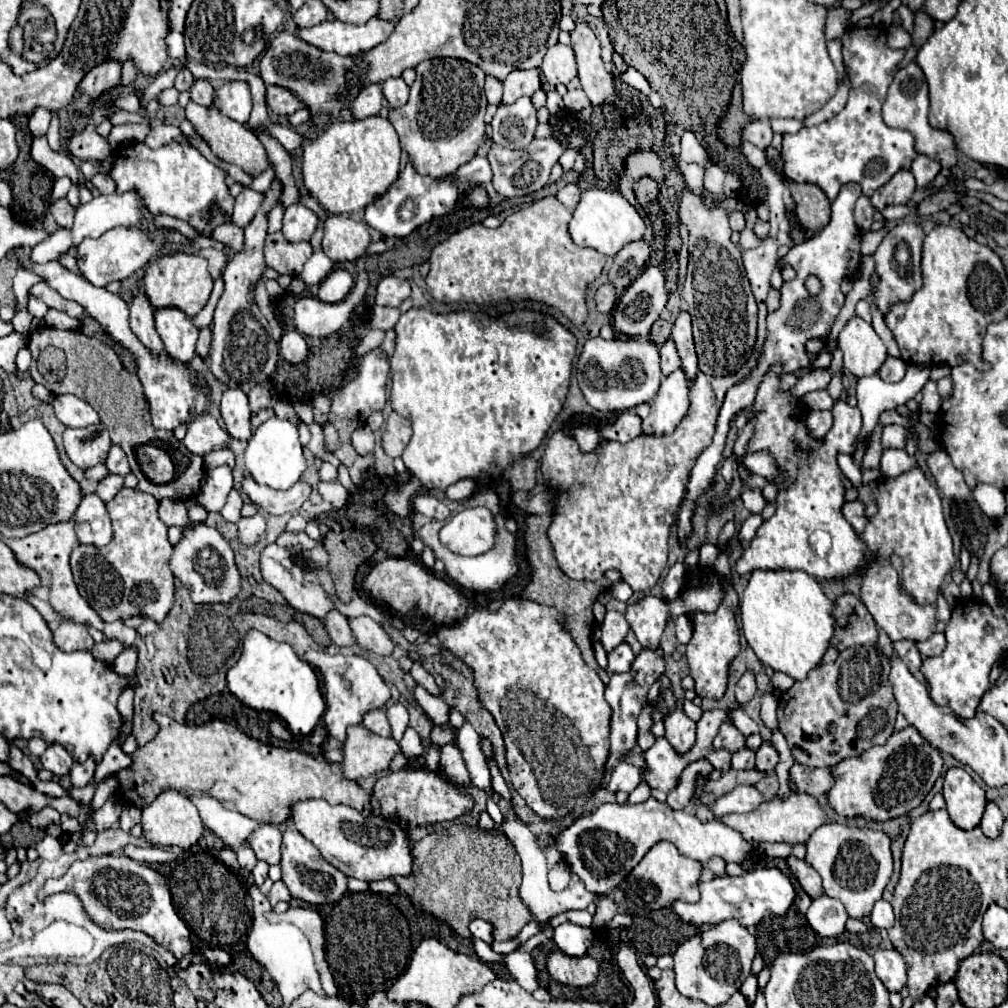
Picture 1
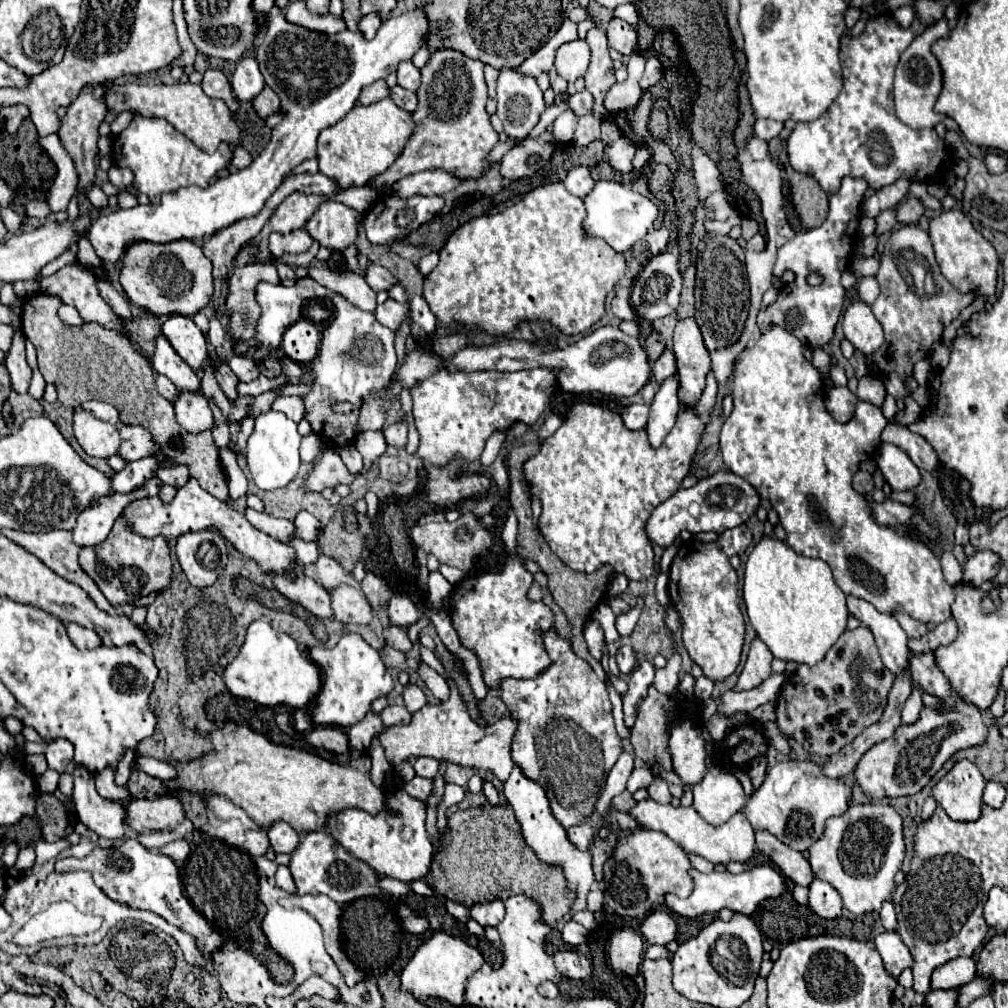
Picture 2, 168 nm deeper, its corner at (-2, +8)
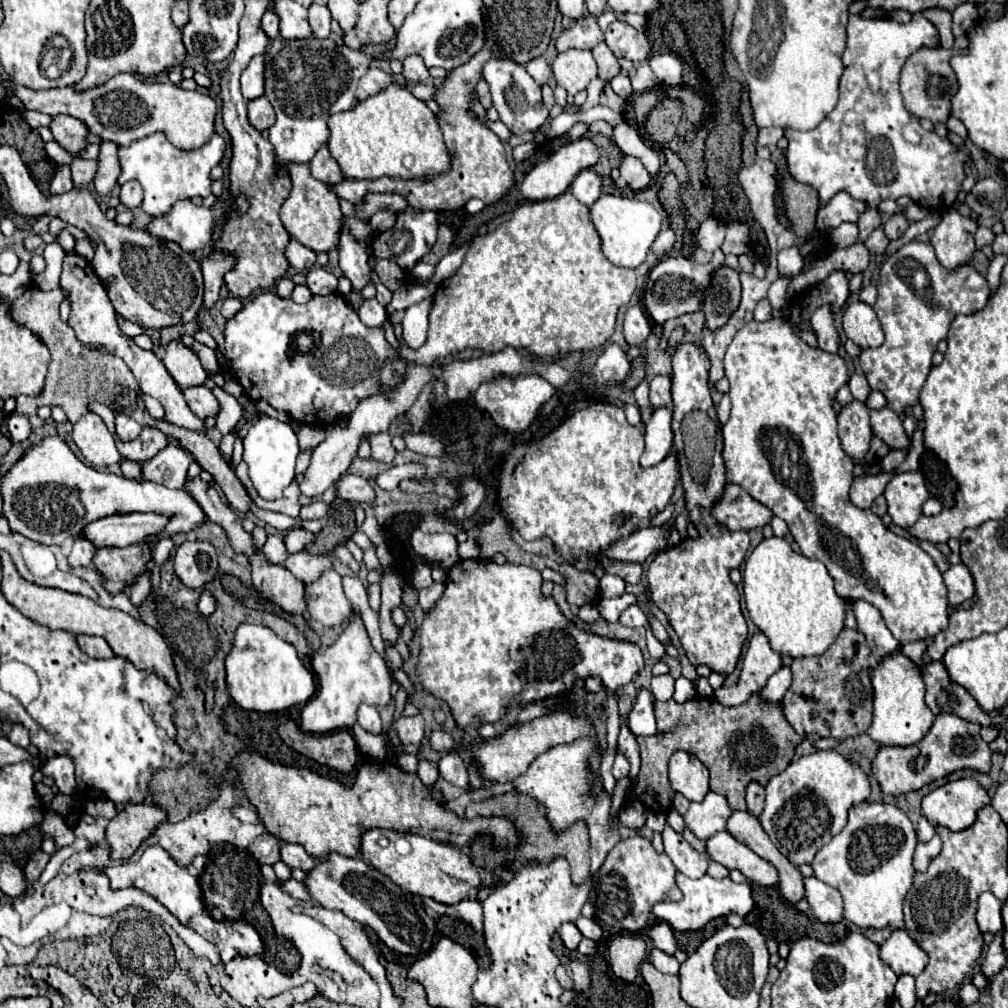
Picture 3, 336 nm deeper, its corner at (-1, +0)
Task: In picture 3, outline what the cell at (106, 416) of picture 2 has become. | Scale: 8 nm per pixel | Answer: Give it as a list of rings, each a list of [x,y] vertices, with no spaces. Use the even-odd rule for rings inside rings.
[[[117,415],[117,419],[115,419],[115,433],[117,433],[117,437],[121,437],[121,441],[133,441],[133,439],[137,439],[139,437],[139,433],[141,433],[141,425],[135,421],[135,419],[131,419],[129,415]]]

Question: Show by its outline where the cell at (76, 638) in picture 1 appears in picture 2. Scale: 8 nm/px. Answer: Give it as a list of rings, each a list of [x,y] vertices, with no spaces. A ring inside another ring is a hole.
[[[66,623],[66,631],[68,631],[70,641],[72,641],[78,649],[94,649],[94,647],[98,647],[98,645],[102,643],[100,637],[98,637],[92,629],[80,627],[78,623]]]

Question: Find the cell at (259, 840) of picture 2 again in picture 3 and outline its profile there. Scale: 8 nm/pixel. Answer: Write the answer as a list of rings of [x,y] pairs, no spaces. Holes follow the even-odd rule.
[[[263,831],[259,837],[253,839],[253,843],[249,845],[249,851],[253,853],[253,857],[259,861],[259,863],[267,863],[267,865],[275,865],[281,861],[281,841],[271,835],[269,831]]]

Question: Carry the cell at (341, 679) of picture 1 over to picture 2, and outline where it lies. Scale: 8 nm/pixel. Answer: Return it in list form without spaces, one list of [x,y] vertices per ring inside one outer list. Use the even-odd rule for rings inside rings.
[[[346,633],[332,649],[312,647],[310,657],[314,659],[314,663],[320,667],[324,675],[322,691],[318,693],[310,715],[314,725],[334,725],[340,729],[348,729],[366,717],[374,699],[388,695],[394,687],[392,677],[386,671],[378,651],[372,649],[356,633]]]

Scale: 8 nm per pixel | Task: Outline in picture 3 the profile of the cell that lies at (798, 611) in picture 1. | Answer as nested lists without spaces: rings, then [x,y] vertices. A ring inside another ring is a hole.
[[[781,537],[763,539],[747,557],[743,589],[751,619],[781,655],[811,657],[825,653],[843,629],[845,601],[835,593],[827,567],[821,561],[795,553]]]

